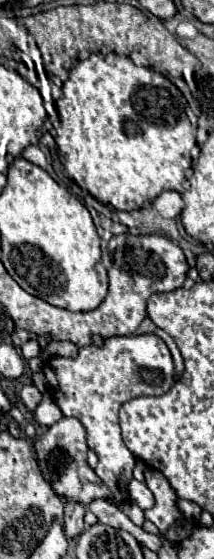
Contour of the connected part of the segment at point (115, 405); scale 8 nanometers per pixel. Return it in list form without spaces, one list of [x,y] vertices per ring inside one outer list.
[[[158,335],[110,337],[102,345],[88,345],[78,351],[78,357],[52,357],[42,373],[48,381],[56,405],[64,415],[76,417],[86,433],[88,447],[98,455],[96,475],[110,487],[112,503],[120,505],[128,499],[128,483],[132,481],[134,455],[120,437],[118,409],[122,403],[144,397],[164,395],[174,385],[174,361],[170,349]]]

